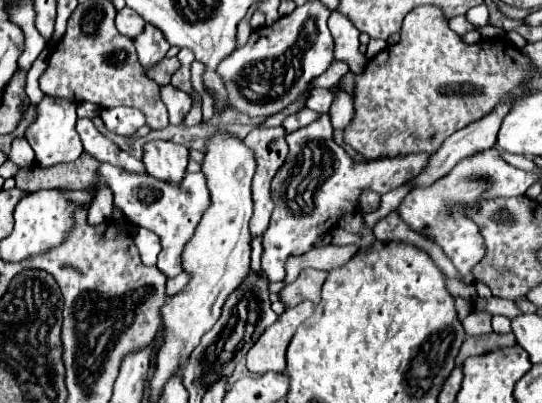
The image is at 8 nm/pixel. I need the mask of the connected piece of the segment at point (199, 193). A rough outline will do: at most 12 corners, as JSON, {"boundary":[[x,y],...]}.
{"boundary":[[113,165],[101,181],[131,223],[161,239],[157,267],[183,271],[183,249],[211,205],[207,177],[179,187]]}

